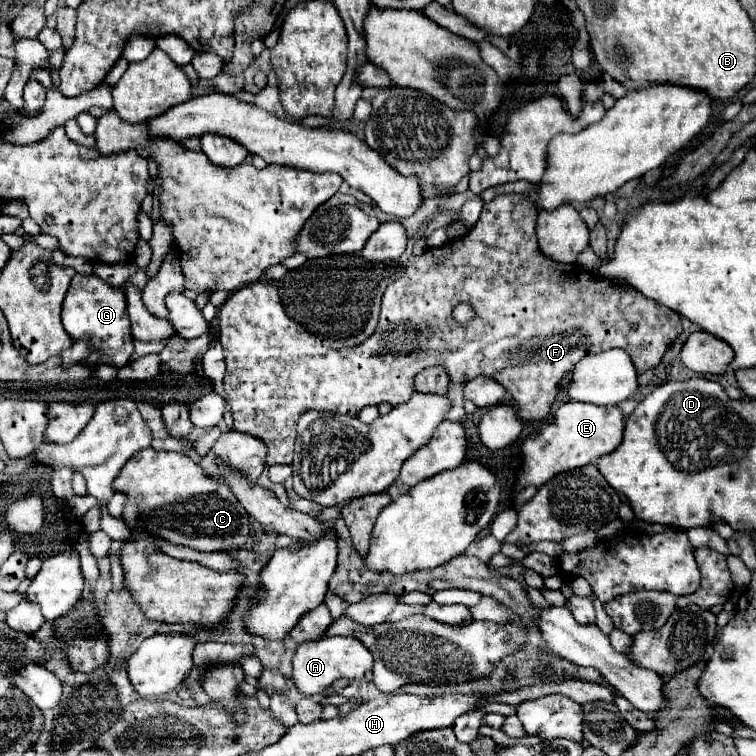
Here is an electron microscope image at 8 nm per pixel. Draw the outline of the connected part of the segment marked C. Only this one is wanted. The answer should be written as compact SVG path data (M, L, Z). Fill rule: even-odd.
M151 447L135 453L119 473L119 479L115 479L115 491L123 491L129 497L121 515L127 525L135 525L141 519L149 533L175 545L217 553L241 549L249 539L249 515L235 495L183 453L155 451Z

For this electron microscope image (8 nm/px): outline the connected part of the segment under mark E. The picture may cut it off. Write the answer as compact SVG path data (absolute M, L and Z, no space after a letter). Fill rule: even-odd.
M567 401L563 403L551 417L551 421L545 421L535 433L531 433L523 445L523 475L521 475L521 487L541 487L547 483L547 479L555 477L557 473L579 469L583 465L589 465L591 461L611 453L619 447L623 437L623 415L617 407L599 407L599 405L587 405L579 401Z

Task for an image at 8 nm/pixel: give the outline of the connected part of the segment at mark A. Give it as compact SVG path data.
M331 637L321 641L305 641L293 657L293 683L305 695L323 693L335 679L361 679L373 669L371 651L353 637Z

